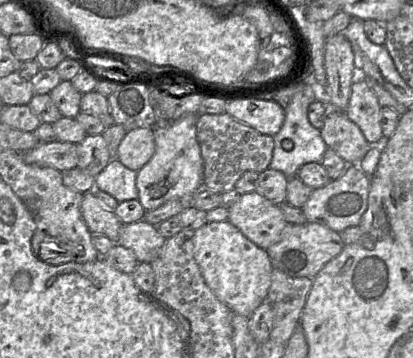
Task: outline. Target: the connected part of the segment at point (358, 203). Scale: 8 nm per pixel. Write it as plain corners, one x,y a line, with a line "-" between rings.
348,165
341,177
331,180
322,188
314,189
302,211
307,222
319,223
340,233
346,228
359,226
361,217
367,209
369,189
370,177
357,165

